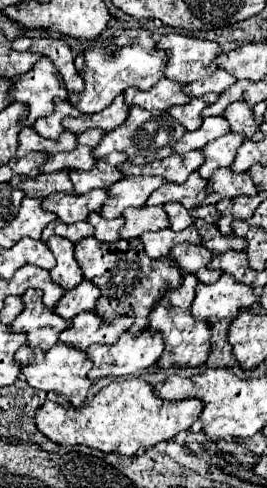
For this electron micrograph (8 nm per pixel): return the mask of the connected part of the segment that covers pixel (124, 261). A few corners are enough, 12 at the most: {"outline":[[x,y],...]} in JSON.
{"outline":[[138,238],[76,244],[96,314],[130,332],[182,284],[172,258],[148,258]]}

